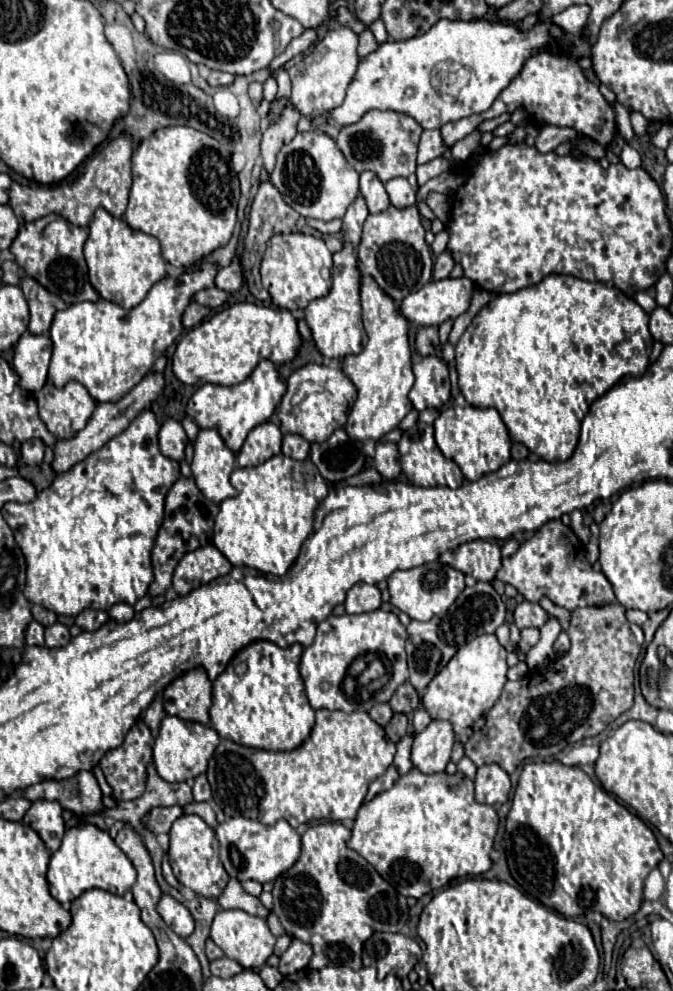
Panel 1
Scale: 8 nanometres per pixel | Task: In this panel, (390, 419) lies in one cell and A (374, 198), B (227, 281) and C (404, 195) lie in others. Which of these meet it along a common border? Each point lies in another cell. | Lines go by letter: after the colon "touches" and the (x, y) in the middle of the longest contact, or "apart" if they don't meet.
A: apart
B: apart
C: apart

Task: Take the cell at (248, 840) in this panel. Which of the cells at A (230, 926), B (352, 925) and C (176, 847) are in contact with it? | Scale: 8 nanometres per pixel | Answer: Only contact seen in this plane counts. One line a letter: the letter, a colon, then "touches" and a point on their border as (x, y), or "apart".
A: apart
B: touches (295, 861)
C: touches (219, 854)

